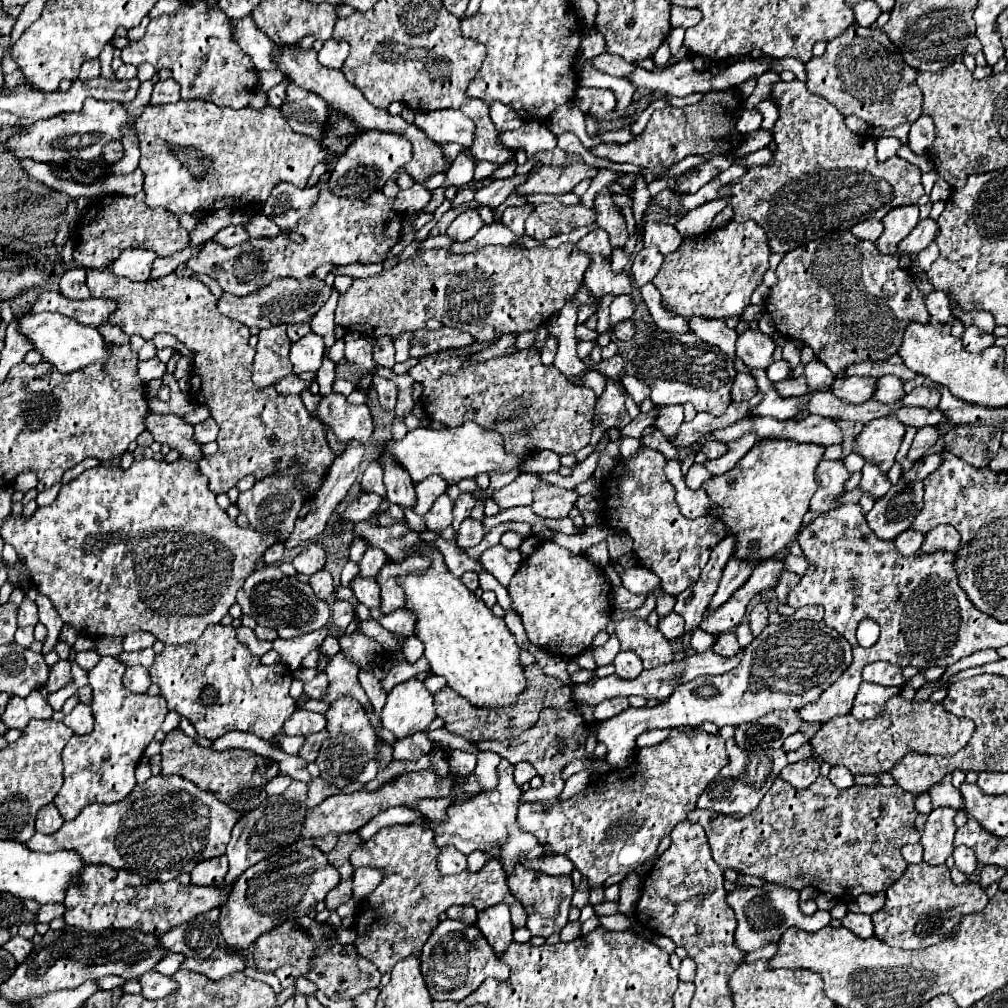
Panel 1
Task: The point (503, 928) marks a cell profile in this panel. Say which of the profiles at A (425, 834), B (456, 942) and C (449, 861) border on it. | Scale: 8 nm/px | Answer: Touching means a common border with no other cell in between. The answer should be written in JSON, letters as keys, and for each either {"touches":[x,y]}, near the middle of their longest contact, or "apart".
{"A":{"touches":[506,905]},"B":{"touches":[487,941]},"C":"apart"}

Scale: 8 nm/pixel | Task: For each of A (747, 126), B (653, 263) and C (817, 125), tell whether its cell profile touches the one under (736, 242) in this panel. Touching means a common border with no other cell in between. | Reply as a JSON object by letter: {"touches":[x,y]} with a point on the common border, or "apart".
{"A":"apart","B":{"touches":[658,270]},"C":{"touches":[760,227]}}

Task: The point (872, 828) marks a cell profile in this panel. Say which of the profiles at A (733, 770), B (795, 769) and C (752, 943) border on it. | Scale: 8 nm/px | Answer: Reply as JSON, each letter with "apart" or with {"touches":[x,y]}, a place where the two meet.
{"A":{"touches":[739,816]},"B":{"touches":[798,789]},"C":{"touches":[780,884]}}

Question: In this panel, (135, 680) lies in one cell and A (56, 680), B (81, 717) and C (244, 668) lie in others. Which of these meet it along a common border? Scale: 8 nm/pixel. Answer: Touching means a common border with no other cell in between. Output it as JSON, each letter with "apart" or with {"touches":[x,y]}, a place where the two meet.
{"A":"apart","B":"apart","C":{"touches":[149,676]}}

